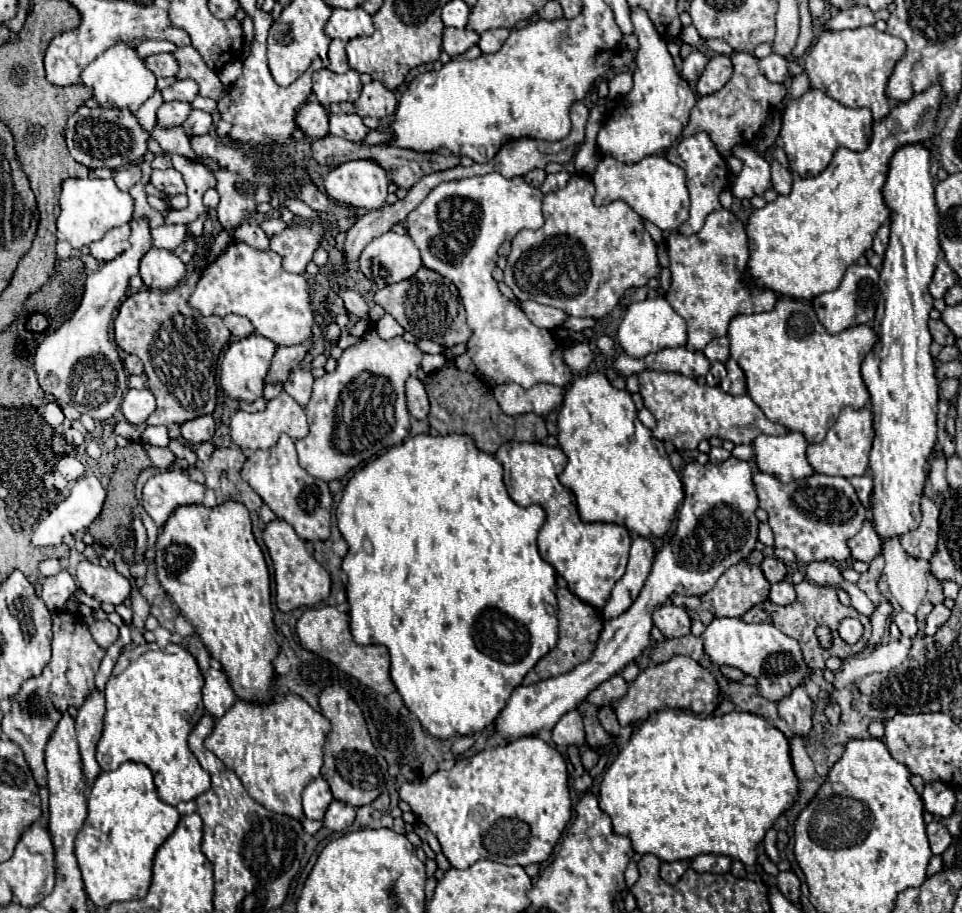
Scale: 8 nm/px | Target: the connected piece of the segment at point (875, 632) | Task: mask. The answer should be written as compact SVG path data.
M888 601L878 605L874 615L872 615L872 637L868 639L868 647L876 647L882 641L884 635L884 627L886 627L886 619L893 612L893 607Z

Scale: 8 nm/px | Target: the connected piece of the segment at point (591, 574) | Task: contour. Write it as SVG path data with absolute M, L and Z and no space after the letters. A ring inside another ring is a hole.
M510 441L500 445L496 459L504 467L504 485L508 489L508 495L518 505L540 505L546 511L546 523L538 535L538 549L542 559L564 577L568 589L578 599L602 611L614 583L626 571L626 559L632 541L628 529L610 523L580 521L572 491L558 481L558 471L564 471L568 461L560 447Z

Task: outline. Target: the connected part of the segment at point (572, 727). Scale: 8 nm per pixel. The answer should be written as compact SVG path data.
M578 711L566 713L556 727L552 729L552 741L560 747L584 747L584 727L582 727L582 717Z

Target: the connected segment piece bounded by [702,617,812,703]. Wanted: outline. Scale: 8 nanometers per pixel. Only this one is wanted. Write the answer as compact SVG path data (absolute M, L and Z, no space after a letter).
M714 619L704 635L704 653L710 657L714 665L730 665L744 675L750 675L758 681L758 693L768 699L778 703L780 699L788 697L798 685L804 683L806 677L810 677L812 669L802 657L800 643L782 631L778 631L772 623L744 623L742 619Z

